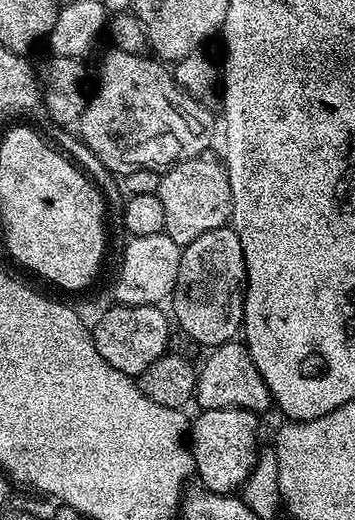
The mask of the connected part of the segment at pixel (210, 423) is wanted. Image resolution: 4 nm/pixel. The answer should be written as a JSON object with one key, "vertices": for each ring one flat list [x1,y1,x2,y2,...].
{"vertices":[[224,407,201,411,198,416,191,423,191,450,196,478,201,478,200,486,214,495,232,495,245,486,257,463,258,412]]}

